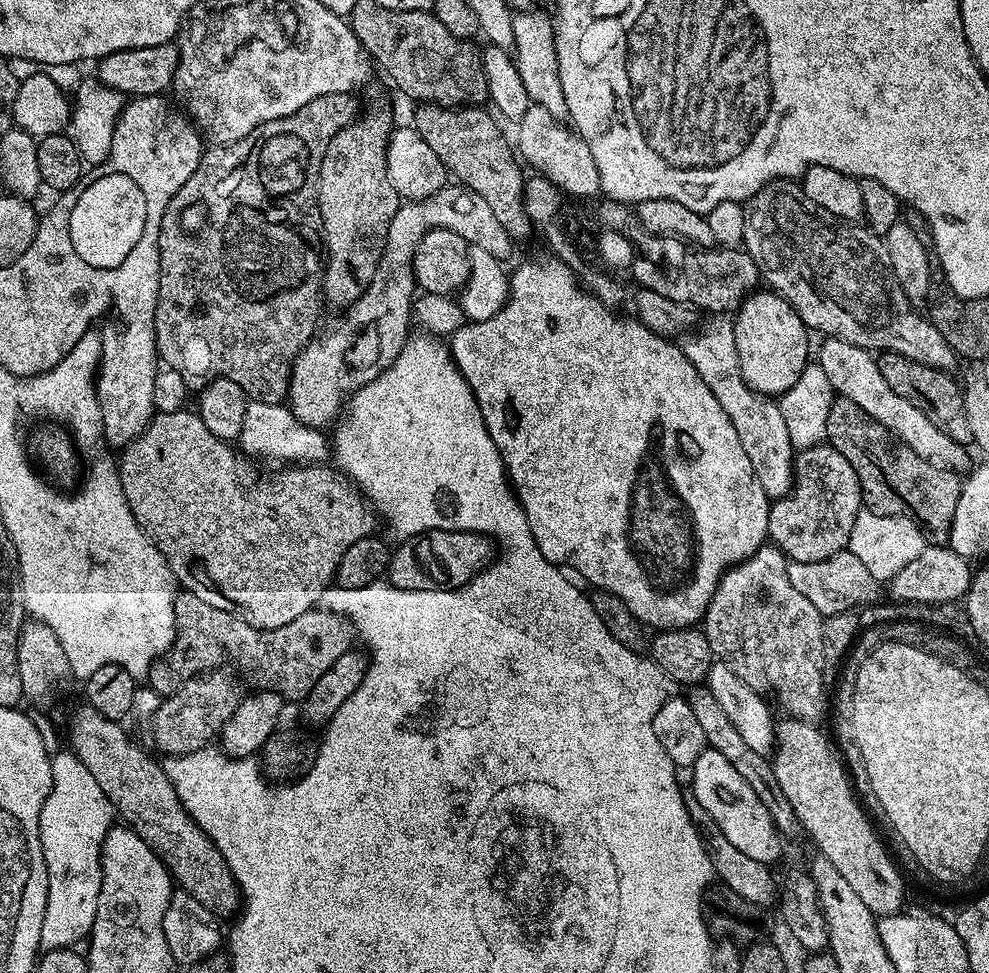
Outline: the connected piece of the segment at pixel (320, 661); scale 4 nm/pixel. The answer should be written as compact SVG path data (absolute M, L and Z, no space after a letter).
M317 606L311 612L302 614L302 618L294 618L294 622L286 622L286 626L278 626L278 630L258 630L226 610L216 612L216 616L224 620L224 656L233 665L237 664L235 667L243 673L246 680L248 675L249 685L256 684L252 686L265 692L276 692L288 702L303 700L310 686L314 686L314 682L318 682L318 678L322 678L322 674L326 674L326 670L330 670L330 666L334 666L334 662L338 662L342 654L353 651L354 641L358 636L351 620L328 611L324 606Z

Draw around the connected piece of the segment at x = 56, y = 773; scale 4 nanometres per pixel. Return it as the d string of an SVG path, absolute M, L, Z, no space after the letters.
M71 750L52 756L52 789L42 802L40 841L48 875L46 914L40 945L45 950L79 945L92 933L101 892L100 847L114 824L112 804L90 770Z

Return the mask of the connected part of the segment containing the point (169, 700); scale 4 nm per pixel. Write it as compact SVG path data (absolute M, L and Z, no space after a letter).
M228 670L203 672L185 680L176 693L161 699L156 711L151 713L152 740L158 751L165 752L165 757L185 756L211 745L217 739L220 729L246 695L241 677L235 671L226 671Z

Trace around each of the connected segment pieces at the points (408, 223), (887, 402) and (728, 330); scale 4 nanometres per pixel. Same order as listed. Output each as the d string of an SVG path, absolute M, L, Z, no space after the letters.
M446 184L435 194L427 196L425 200L403 201L399 210L390 220L390 227L386 234L386 246L383 248L382 258L371 278L369 286L362 297L339 315L341 318L330 323L328 328L317 337L308 342L292 365L289 376L288 406L298 419L306 425L323 429L326 424L331 425L339 415L343 404L353 392L361 391L374 380L384 369L393 364L394 358L401 352L402 346L410 335L412 326L412 305L416 292L415 276L413 274L413 256L417 252L418 244L432 228L453 230L469 247L480 248L488 254L494 255L501 262L512 254L514 242L508 232L502 229L498 218L494 217L494 210L487 205L486 198L475 194L472 190L461 184Z
M836 336L821 341L820 353L817 356L815 353L814 360L822 366L837 397L854 402L854 406L862 406L862 410L866 410L866 414L870 414L874 422L878 422L891 436L910 446L910 450L914 450L918 458L926 458L926 462L939 468L948 468L957 474L963 473L969 467L969 449L954 442L954 438L942 434L942 430L938 430L938 426L934 426L934 422L930 422L930 418L926 418L926 414L922 414L918 406L906 402L906 398L898 398L898 394L894 394L894 390L886 386L886 378L882 378L882 370L878 370L876 365L877 357L869 349L854 346L850 342L839 340Z
M720 314L713 315L705 322L701 332L695 332L683 337L682 347L686 358L690 358L702 382L710 386L710 394L718 398L718 406L726 410L726 418L734 422L734 430L738 430L742 450L746 450L746 458L750 458L750 466L754 466L754 474L758 482L762 482L762 490L766 490L769 501L780 500L792 488L794 449L779 403L775 399L761 396L742 378L731 319Z

